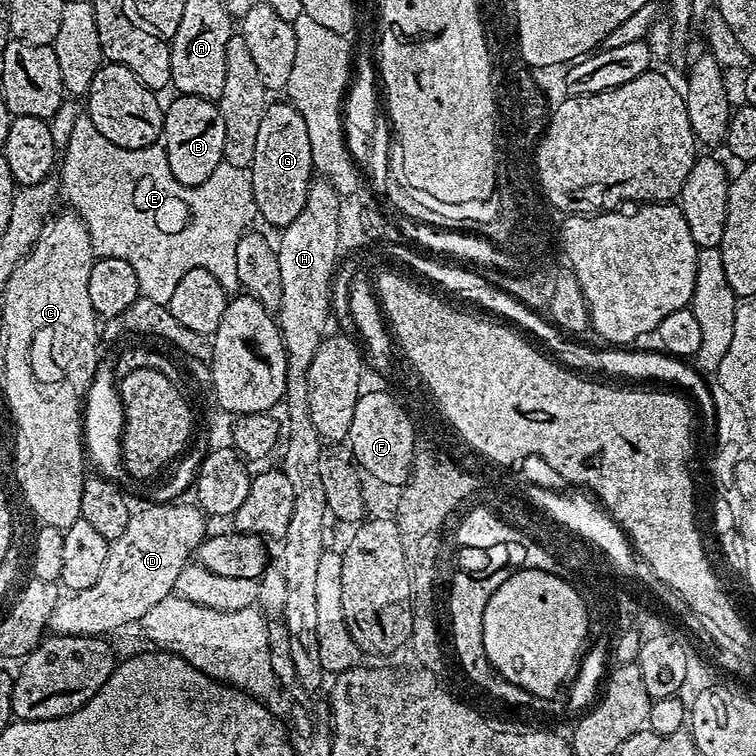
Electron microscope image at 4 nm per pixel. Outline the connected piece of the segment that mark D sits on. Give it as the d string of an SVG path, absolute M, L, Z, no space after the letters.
M183 502L171 503L149 503L148 508L136 508L133 511L130 522L126 522L126 530L122 530L119 538L114 538L108 545L108 553L106 554L106 562L102 562L102 571L98 574L94 586L86 586L86 590L78 590L71 594L65 595L56 603L54 614L50 614L48 619L48 632L58 636L98 636L103 637L104 632L109 634L115 633L121 628L126 628L135 625L141 618L142 614L146 614L146 610L150 610L150 606L155 606L157 602L162 602L162 598L173 595L173 584L178 578L179 571L182 570L193 559L194 553L200 547L200 543L206 539L206 531L204 532L204 520L206 521L205 513L201 512L195 503L182 504Z

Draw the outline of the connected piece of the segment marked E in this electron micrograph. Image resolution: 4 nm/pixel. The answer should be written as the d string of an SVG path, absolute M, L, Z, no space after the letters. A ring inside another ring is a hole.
M80 114L80 117L73 122L72 129L68 132L68 145L65 148L63 145L62 159L58 164L58 174L59 170L60 188L64 191L65 198L72 203L69 204L71 211L75 212L80 217L81 222L84 223L90 236L93 253L97 257L122 258L122 262L130 262L134 274L138 274L138 286L140 287L141 297L156 303L168 305L170 294L174 294L174 286L178 286L178 278L182 278L182 274L186 274L195 268L210 270L210 274L214 274L214 278L218 278L218 282L224 288L225 292L236 294L241 291L241 286L238 282L238 262L234 259L234 250L238 248L238 238L244 232L249 231L251 224L248 223L252 219L255 221L258 216L256 203L254 202L252 174L249 169L223 163L218 166L218 170L214 170L214 174L210 174L210 178L206 178L206 182L202 182L198 186L182 186L182 182L178 182L178 178L174 178L174 174L170 174L170 162L159 143L154 143L138 150L114 146L114 142L102 138L102 134L98 134L98 130L94 130L94 122L90 122L87 115Z

